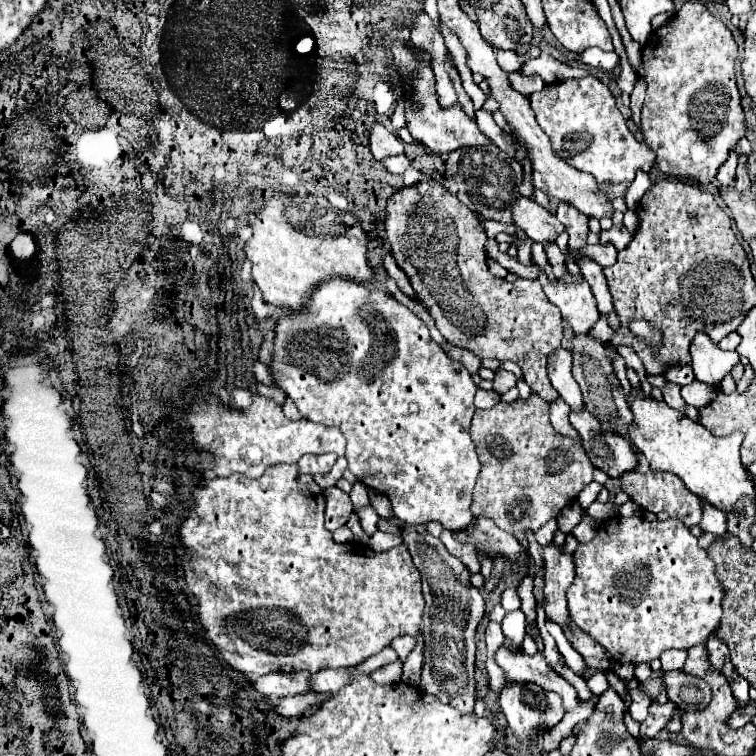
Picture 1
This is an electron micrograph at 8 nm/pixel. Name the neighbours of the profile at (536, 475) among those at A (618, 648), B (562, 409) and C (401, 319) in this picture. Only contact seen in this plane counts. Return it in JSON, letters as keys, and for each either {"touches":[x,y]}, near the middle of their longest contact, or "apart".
{"A":"apart","B":{"touches":[557,430]},"C":{"touches":[479,462]}}

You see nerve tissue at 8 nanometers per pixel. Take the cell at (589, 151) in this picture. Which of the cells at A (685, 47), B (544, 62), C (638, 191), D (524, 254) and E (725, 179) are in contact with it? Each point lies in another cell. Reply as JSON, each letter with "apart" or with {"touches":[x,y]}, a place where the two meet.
{"A":{"touches":[651,150]},"B":{"touches":[567,78]},"C":{"touches":[635,175]},"D":"apart","E":"apart"}

